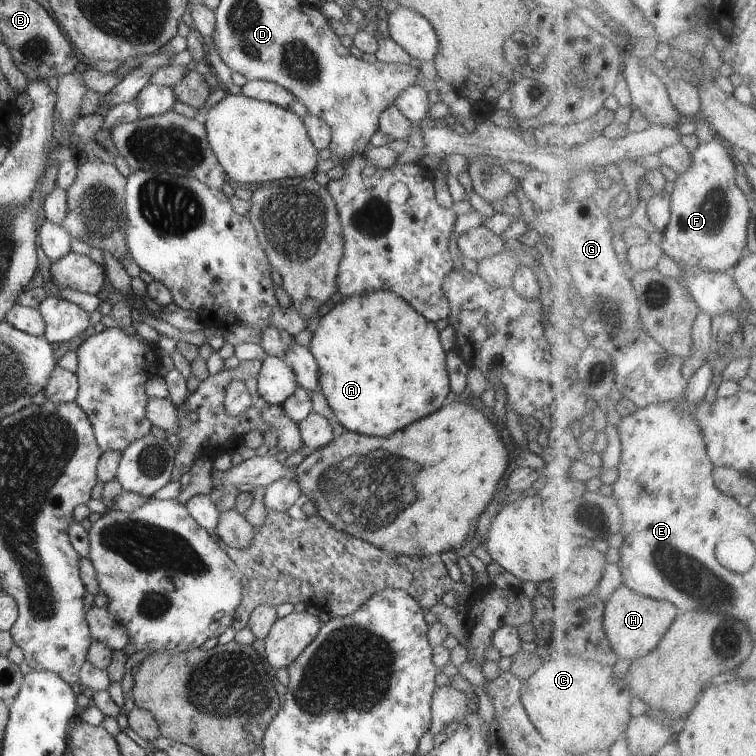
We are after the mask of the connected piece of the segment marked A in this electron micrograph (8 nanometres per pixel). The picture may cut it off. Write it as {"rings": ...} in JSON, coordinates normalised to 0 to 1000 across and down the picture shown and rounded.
{"rings":[[[496,384],[485,388],[476,388],[462,392],[458,397],[444,401],[442,406],[421,422],[415,434],[411,434],[414,446],[406,459],[415,470],[422,487],[422,511],[429,526],[434,530],[437,540],[439,540],[444,558],[452,561],[455,567],[476,573],[478,575],[512,578],[520,571],[528,570],[530,566],[537,566],[541,561],[577,545],[585,540],[593,519],[594,497],[591,493],[590,470],[581,448],[581,439],[577,435],[577,427],[561,421],[558,415],[550,413],[538,397],[529,394],[525,389],[512,384]]]}

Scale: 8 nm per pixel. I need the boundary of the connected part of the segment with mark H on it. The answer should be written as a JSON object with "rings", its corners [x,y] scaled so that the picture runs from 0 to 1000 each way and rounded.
{"rings":[[[827,772],[803,795],[800,827],[815,862],[821,870],[840,874],[873,854],[901,811],[901,804],[889,795],[856,790]]]}

